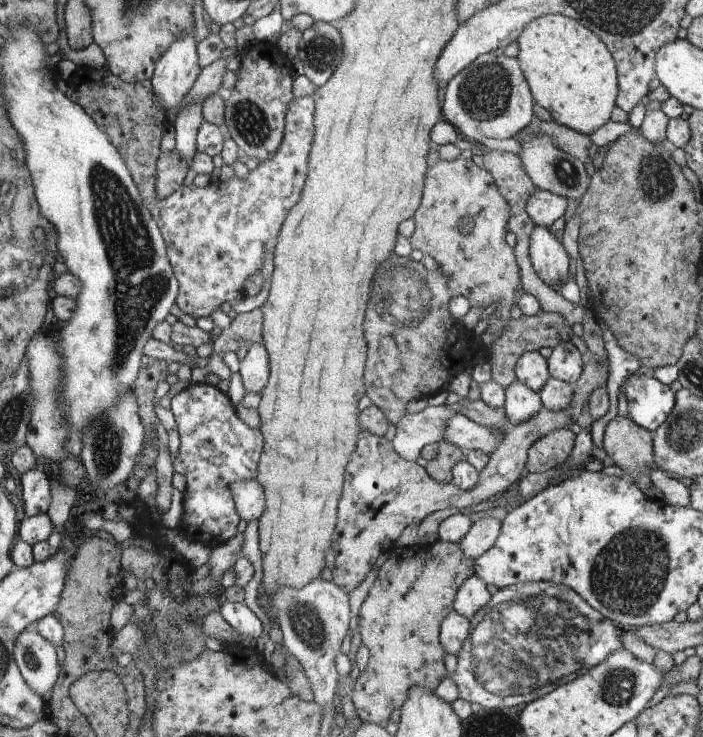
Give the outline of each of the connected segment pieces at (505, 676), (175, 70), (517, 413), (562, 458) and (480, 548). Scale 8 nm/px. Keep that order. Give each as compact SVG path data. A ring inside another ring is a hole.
M530 580L530 582L519 582L518 584L507 586L507 588L498 589L496 594L492 595L492 600L485 606L480 608L470 619L470 636L464 642L462 650L458 652L456 670L449 674L454 684L458 686L458 696L470 704L478 704L484 708L512 708L512 706L520 706L520 704L528 705L538 697L551 693L553 690L559 689L560 686L576 680L582 674L586 674L588 670L594 669L595 666L602 664L608 657L611 657L616 650L623 649L623 631L612 619L606 618L595 610L585 599L580 598L572 587L566 588L564 585L557 585L550 581Z
M192 29L186 36L176 41L155 66L154 76L150 79L154 87L156 98L164 110L176 110L185 100L187 94L195 86L195 82L202 72L198 64L195 30Z
M517 378L505 388L506 400L503 409L510 426L526 422L535 414L542 413L543 403L539 393Z
M560 428L534 442L527 450L526 468L530 473L556 469L568 461L575 448L576 428Z
M492 516L474 518L468 534L459 542L464 554L468 558L482 557L496 544L502 532L502 526L503 523Z

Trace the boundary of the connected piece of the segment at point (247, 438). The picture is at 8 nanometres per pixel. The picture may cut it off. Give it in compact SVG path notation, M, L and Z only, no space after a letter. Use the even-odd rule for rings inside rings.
M203 382L189 384L171 399L170 408L180 438L173 469L186 478L181 525L172 534L179 533L188 540L215 547L237 535L240 515L230 486L240 479L257 478L260 456L266 444L263 432L248 428L238 418L228 395Z

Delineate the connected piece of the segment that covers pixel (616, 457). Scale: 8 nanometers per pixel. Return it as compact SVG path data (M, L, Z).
M617 416L605 427L603 448L608 456L608 463L618 466L625 474L632 477L638 474L650 476L658 469L654 462L653 433L642 428L639 423L627 417Z

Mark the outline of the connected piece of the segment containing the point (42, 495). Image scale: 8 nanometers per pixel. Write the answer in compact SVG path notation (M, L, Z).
M36 466L27 473L21 474L20 483L25 518L46 514L51 508L52 485L47 473Z

